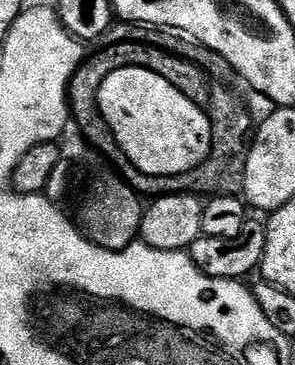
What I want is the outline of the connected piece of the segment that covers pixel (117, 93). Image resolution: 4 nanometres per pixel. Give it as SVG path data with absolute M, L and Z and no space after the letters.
M122 68L118 72L110 72L106 80L102 80L102 88L98 92L100 117L107 126L118 148L142 172L159 178L173 178L195 170L212 153L212 120L209 111L199 106L194 98L182 96L170 80L158 76L156 70L146 68Z

